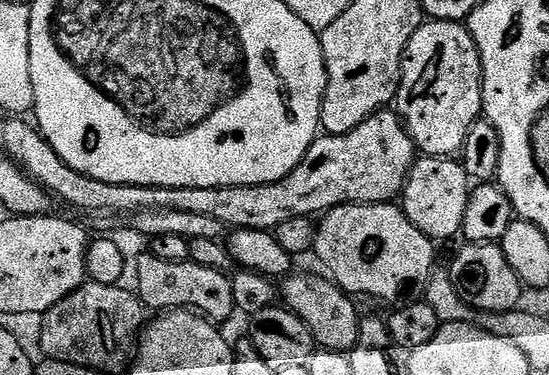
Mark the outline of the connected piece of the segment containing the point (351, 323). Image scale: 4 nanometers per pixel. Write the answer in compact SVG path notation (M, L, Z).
M294 271L284 277L282 286L279 288L279 296L283 299L284 307L294 312L311 330L314 341L320 347L336 352L349 353L357 344L357 325L359 315L354 297L348 292L344 292L341 287L333 283L328 275L320 274L316 276L313 272Z

